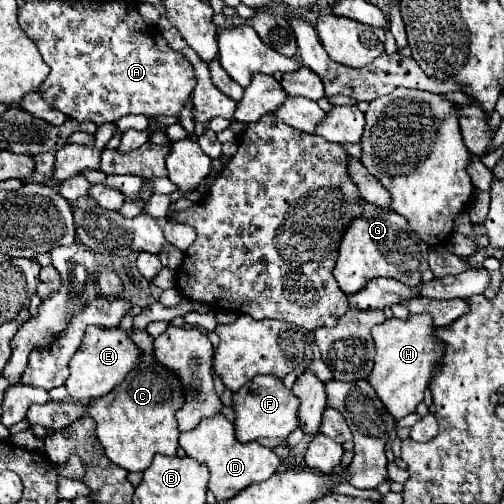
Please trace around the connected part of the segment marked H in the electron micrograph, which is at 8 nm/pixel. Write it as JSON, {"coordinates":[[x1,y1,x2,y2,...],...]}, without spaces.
{"coordinates":[[410,314,406,320,388,318,372,328,372,338,376,342,376,358,368,382,374,386,388,412,400,420,414,412,422,402,424,390,440,370,440,362,446,352,444,342,436,338,436,326,430,314]]}

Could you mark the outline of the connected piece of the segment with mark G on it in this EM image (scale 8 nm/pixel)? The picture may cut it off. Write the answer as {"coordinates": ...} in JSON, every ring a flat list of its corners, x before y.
{"coordinates":[[362,202,364,214,356,218,340,244,338,260,334,266,334,278,342,292,356,294,372,278,396,278,408,286,416,286,422,280,422,272,428,270,428,246,410,230,404,216,392,210,380,210,368,202]]}

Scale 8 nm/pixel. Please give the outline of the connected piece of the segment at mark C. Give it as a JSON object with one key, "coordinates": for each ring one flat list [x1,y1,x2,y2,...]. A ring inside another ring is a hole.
{"coordinates":[[140,362,132,368,122,384,106,396,88,406,90,416,96,420,96,436,104,446,106,456,128,472,144,472,154,454,174,456,178,450,178,422,176,412,184,406,184,388,180,378,152,362]]}

